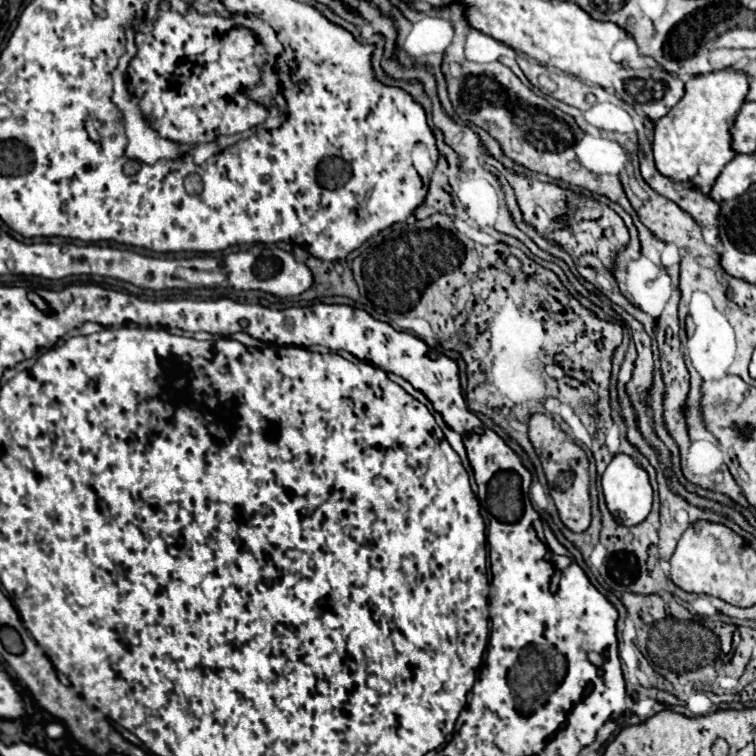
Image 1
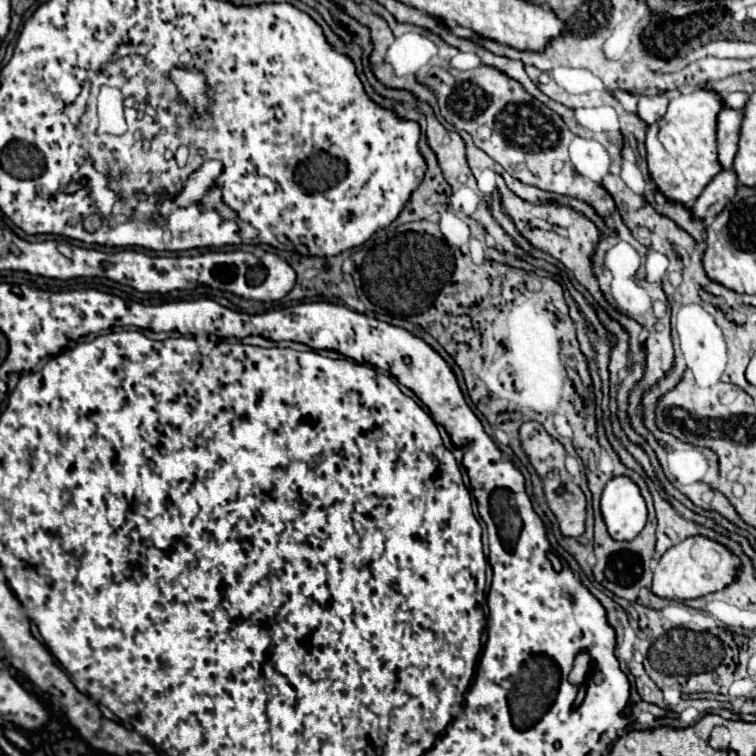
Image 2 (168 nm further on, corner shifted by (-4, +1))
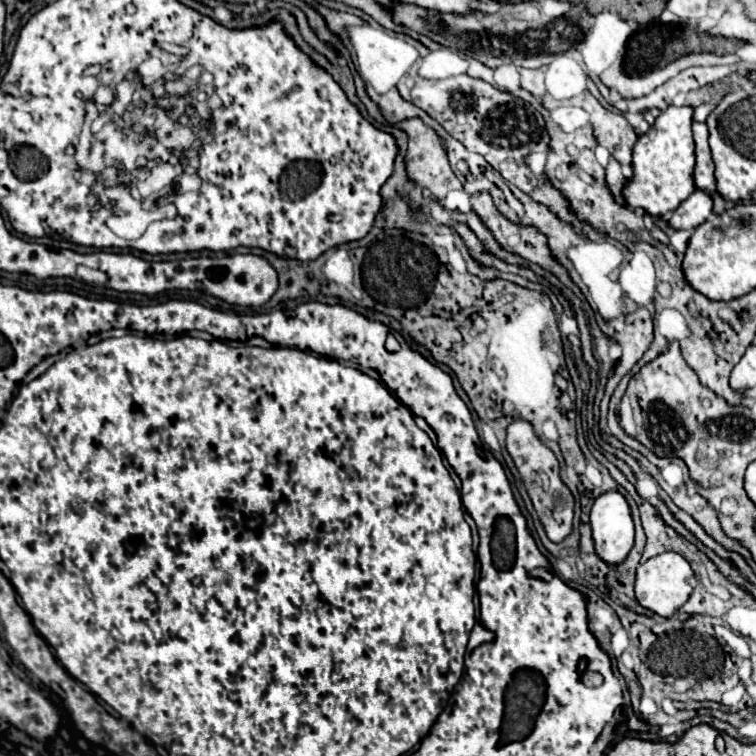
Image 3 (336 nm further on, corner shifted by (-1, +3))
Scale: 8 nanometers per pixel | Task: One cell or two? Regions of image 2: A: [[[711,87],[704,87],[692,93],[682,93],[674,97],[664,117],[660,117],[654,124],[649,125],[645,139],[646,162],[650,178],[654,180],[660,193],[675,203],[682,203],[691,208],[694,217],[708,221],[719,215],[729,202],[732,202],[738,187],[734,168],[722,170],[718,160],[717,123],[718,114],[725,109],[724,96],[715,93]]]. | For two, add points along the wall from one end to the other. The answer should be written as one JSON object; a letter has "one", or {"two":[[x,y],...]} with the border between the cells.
{"A":{"two":[[723,170],[717,173],[704,187],[691,208]]}}

